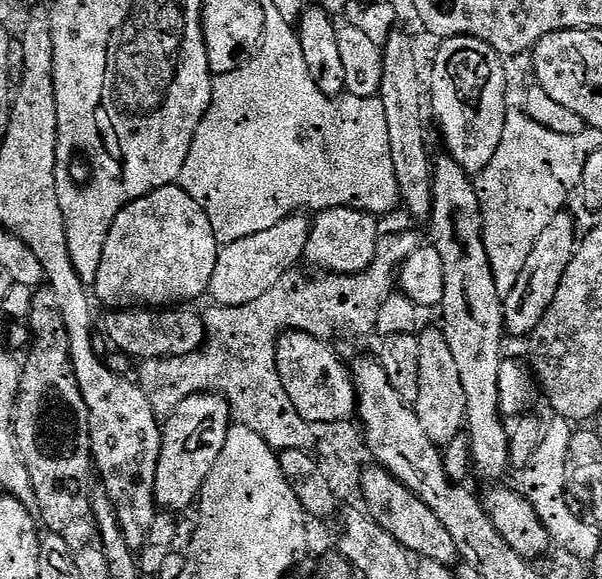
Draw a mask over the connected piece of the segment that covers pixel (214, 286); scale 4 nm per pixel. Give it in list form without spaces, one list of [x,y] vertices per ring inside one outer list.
[[[305,216],[285,217],[266,231],[256,231],[256,235],[248,235],[230,245],[221,246],[210,271],[209,300],[215,306],[232,308],[263,299],[265,292],[274,287],[282,275],[295,268],[294,261],[303,260],[312,225],[302,217]]]

